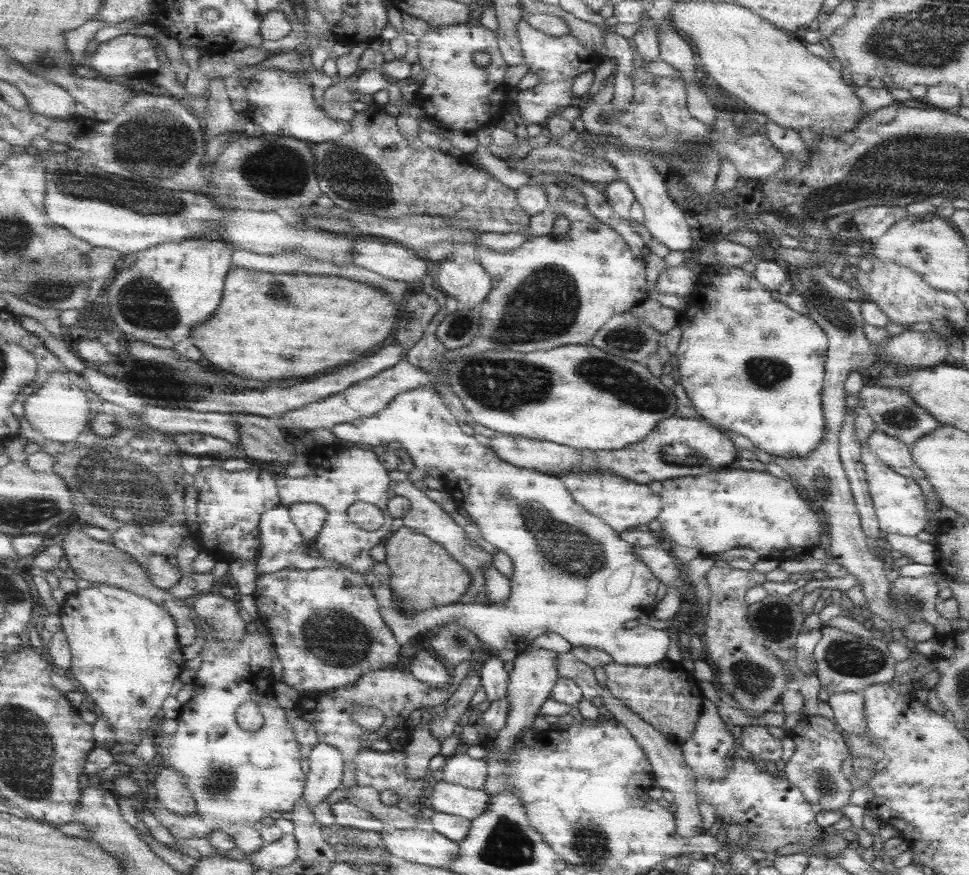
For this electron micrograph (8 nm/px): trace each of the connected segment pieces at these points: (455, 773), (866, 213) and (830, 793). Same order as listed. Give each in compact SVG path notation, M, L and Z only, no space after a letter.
M459 748L453 756L447 758L443 772L443 780L467 786L473 790L485 790L489 780L489 760L475 760L463 748Z
M865 206L853 212L851 220L859 226L861 242L871 244L879 236L883 236L893 224L907 218L909 212L903 206Z
M803 716L791 730L789 736L795 742L795 752L791 754L791 760L785 764L783 776L789 784L797 786L803 794L803 798L811 804L811 812L839 812L845 804L849 804L849 794L853 792L853 786L849 786L847 778L841 772L841 764L847 762L849 748L841 738L841 732L835 730L837 726L823 718L823 716Z

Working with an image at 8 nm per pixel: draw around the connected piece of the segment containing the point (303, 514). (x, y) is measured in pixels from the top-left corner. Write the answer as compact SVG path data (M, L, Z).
M299 502L299 504L289 506L289 510L291 510L293 524L299 528L299 532L305 538L305 542L311 546L319 538L321 530L327 524L327 518L329 518L327 508L325 506L319 506L319 504Z

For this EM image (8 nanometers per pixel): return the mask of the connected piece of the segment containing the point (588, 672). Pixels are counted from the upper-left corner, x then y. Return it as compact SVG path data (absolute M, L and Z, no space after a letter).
M561 654L559 656L559 676L561 678L571 678L579 684L579 688L583 688L583 696L587 700L593 700L593 698L601 698L603 700L603 706L613 714L615 720L619 720L623 726L627 726L635 738L639 740L639 744L643 746L643 750L647 752L651 764L653 764L653 770L655 770L655 776L657 776L657 788L661 790L669 790L673 792L675 796L675 804L677 804L677 830L683 838L693 838L693 836L703 836L707 830L703 826L703 818L699 814L699 804L701 804L701 796L699 796L699 778L695 774L693 768L687 766L687 760L685 760L685 754L683 754L683 748L673 744L669 740L667 734L663 734L661 730L657 730L653 724L649 724L645 718L641 718L639 714L635 714L621 698L617 698L607 686L601 686L595 678L595 670L583 662L577 660L575 654Z

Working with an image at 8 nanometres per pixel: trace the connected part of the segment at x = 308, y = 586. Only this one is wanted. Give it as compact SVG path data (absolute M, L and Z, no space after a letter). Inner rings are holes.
M321 568L321 570L279 570L275 574L263 574L255 580L255 602L261 622L271 630L281 666L285 668L283 682L295 690L335 690L341 686L357 684L359 676L387 670L395 666L401 656L401 642L395 638L385 616L379 612L379 600L369 582L349 568Z

